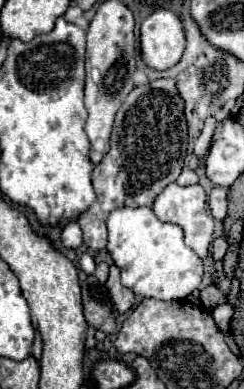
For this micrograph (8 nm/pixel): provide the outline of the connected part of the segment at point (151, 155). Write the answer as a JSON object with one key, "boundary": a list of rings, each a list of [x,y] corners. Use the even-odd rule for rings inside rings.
{"boundary":[[[157,79],[147,85],[135,87],[127,99],[123,101],[121,109],[115,115],[115,125],[111,133],[111,149],[103,157],[99,165],[95,165],[91,179],[93,179],[93,189],[97,199],[93,205],[83,211],[77,219],[83,229],[83,241],[89,249],[101,251],[107,245],[107,217],[113,209],[117,207],[141,207],[141,205],[153,205],[155,197],[169,185],[173,183],[183,167],[183,159],[187,153],[187,121],[185,121],[185,101],[177,93],[177,85],[173,79]]]}

